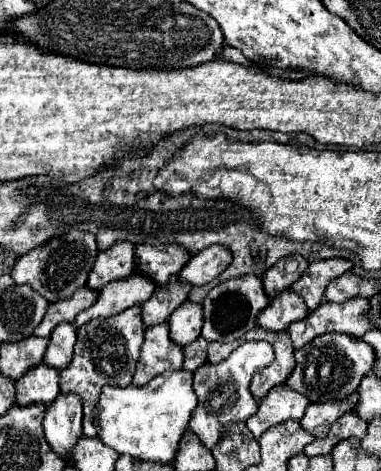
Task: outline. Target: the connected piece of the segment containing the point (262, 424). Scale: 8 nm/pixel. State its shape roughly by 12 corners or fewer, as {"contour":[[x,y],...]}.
{"contour":[[288,385],[272,387],[246,421],[256,439],[302,419],[310,401]]}

